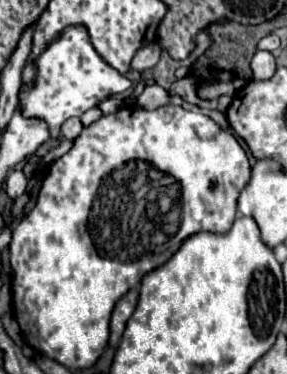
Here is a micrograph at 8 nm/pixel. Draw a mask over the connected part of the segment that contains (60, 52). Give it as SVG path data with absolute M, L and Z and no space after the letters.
M66 28L62 36L46 48L46 52L38 58L38 78L32 90L22 86L20 90L20 106L24 116L42 118L50 124L52 138L60 136L60 126L70 116L82 116L86 110L94 108L104 98L112 94L124 92L132 86L132 82L114 72L92 48L90 38L86 36L86 28Z

